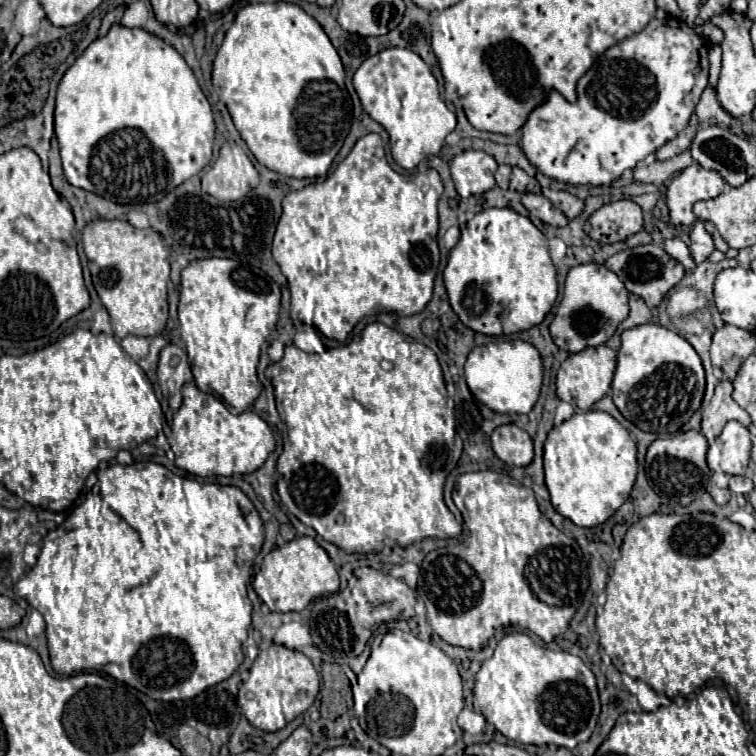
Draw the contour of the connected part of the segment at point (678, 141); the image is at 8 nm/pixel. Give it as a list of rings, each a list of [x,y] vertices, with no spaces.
[[[689,124],[679,136],[675,136],[675,138],[669,140],[669,142],[665,142],[665,144],[655,152],[657,160],[667,160],[667,158],[673,158],[673,156],[681,154],[683,150],[687,150],[687,148],[691,146],[693,138],[695,138],[695,132],[697,132],[697,124]]]

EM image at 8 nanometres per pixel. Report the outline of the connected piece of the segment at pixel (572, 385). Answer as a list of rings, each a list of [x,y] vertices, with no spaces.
[[[601,344],[597,348],[585,348],[577,354],[569,354],[569,358],[561,362],[557,372],[557,396],[565,402],[573,402],[581,410],[589,410],[597,400],[601,400],[609,392],[615,370],[615,358],[617,352],[607,344]]]

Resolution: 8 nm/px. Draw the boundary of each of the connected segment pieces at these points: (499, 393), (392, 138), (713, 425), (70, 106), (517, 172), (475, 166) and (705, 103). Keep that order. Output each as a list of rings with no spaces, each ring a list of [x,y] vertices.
[[[523,340],[491,342],[485,346],[477,346],[465,362],[465,380],[473,396],[489,406],[493,412],[527,414],[535,406],[543,384],[541,356],[535,346]]]
[[[385,48],[369,56],[357,68],[353,86],[363,110],[387,130],[393,160],[405,170],[413,170],[421,160],[437,156],[445,136],[455,130],[457,118],[441,100],[431,68],[409,48]]]
[[[729,380],[719,382],[715,386],[715,394],[713,394],[709,406],[703,408],[701,432],[705,434],[705,438],[709,442],[713,442],[721,434],[723,426],[729,420],[737,420],[743,426],[749,426],[751,424],[751,416],[731,398],[731,392],[733,392],[733,386],[731,386]]]
[[[113,24],[105,36],[93,40],[87,46],[87,50],[75,60],[75,64],[61,78],[59,90],[57,90],[57,106],[55,106],[55,134],[59,140],[65,176],[73,186],[89,190],[93,194],[99,194],[99,196],[103,196],[111,202],[119,202],[119,204],[147,204],[147,202],[159,202],[175,186],[179,186],[187,178],[195,176],[211,162],[211,148],[213,148],[213,140],[215,140],[215,122],[213,122],[213,110],[211,110],[205,94],[201,92],[193,70],[187,66],[183,56],[173,46],[169,46],[167,42],[149,34],[143,28],[125,28],[121,24]]]
[[[513,168],[513,178],[511,178],[511,190],[517,190],[521,194],[525,192],[539,192],[537,180],[533,180],[529,174],[525,174],[521,168]]]
[[[465,150],[451,162],[451,178],[461,198],[483,194],[495,186],[497,162],[481,150]]]
[[[707,86],[707,88],[703,90],[703,96],[701,96],[695,112],[725,112],[725,110],[721,108],[719,100],[717,100],[717,90],[715,90],[715,88]]]

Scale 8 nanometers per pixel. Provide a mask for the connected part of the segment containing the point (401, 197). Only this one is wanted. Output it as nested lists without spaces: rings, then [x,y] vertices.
[[[367,134],[363,138],[359,138],[353,146],[353,150],[349,152],[349,156],[337,166],[337,170],[328,175],[325,179],[309,184],[301,190],[293,190],[283,198],[283,214],[279,218],[277,224],[277,232],[273,238],[273,258],[279,264],[281,272],[287,276],[287,286],[291,294],[290,316],[296,329],[296,334],[316,328],[316,332],[320,337],[320,333],[327,338],[345,342],[345,338],[349,336],[349,332],[353,330],[353,326],[365,318],[365,316],[373,316],[379,312],[389,312],[389,314],[397,314],[397,316],[411,316],[421,312],[427,302],[431,300],[433,294],[433,280],[437,274],[437,266],[439,266],[439,248],[437,248],[437,230],[439,230],[439,220],[437,220],[437,200],[443,194],[443,182],[439,178],[439,174],[429,168],[425,174],[413,172],[409,176],[397,174],[395,170],[391,170],[387,158],[385,158],[385,150],[383,150],[383,142],[379,138],[379,134]]]

